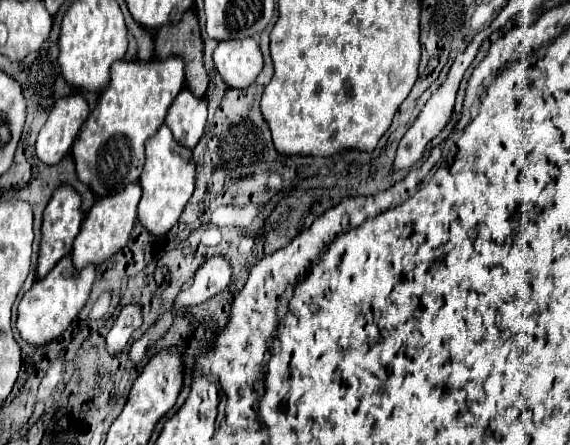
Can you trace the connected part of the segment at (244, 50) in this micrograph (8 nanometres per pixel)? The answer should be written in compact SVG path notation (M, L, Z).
M255 39L221 41L213 53L213 63L227 87L249 87L263 69L263 57Z

